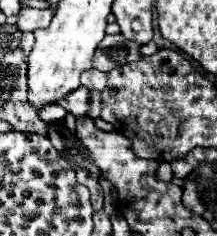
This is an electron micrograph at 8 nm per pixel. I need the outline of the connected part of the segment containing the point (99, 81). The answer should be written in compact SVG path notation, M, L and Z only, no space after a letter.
M88 69L82 73L82 85L86 89L96 89L96 91L104 91L106 89L106 73L98 71L98 69Z

